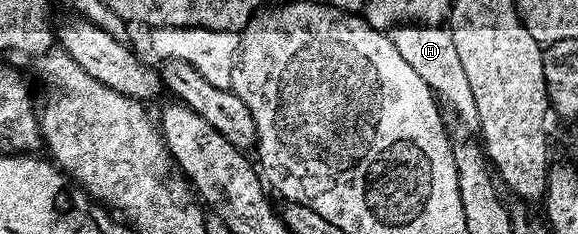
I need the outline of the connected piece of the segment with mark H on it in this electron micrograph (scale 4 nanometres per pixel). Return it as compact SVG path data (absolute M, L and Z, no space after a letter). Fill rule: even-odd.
M396 24L391 27L389 37L397 52L401 52L401 57L413 68L413 72L417 72L421 80L425 80L438 105L443 108L448 106L465 125L478 127L477 104L473 104L473 92L469 89L469 80L465 77L461 59L457 57L450 29L443 24Z

